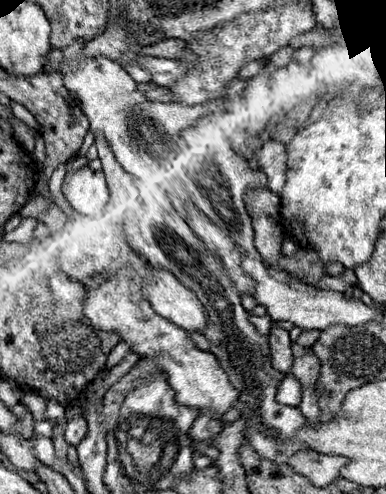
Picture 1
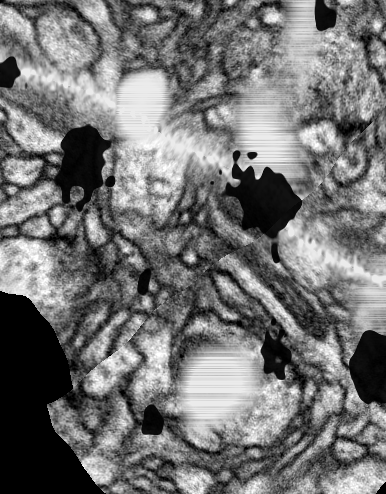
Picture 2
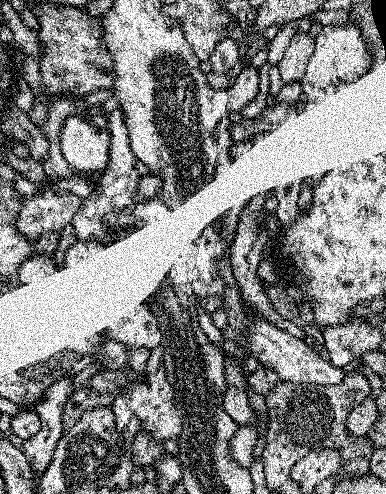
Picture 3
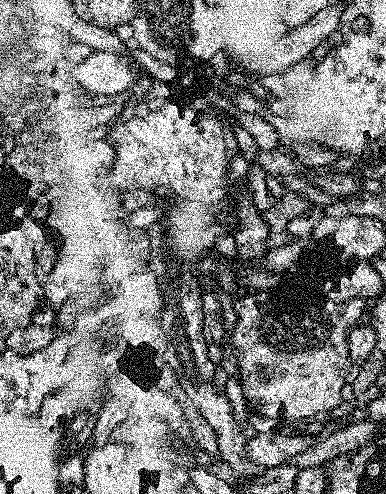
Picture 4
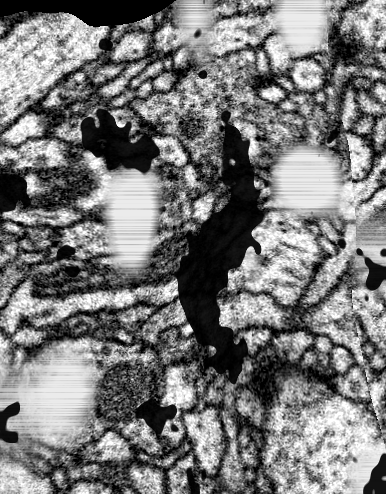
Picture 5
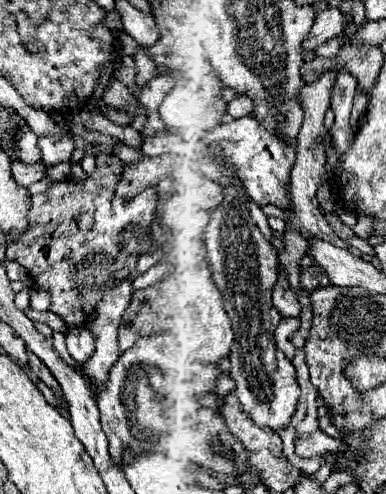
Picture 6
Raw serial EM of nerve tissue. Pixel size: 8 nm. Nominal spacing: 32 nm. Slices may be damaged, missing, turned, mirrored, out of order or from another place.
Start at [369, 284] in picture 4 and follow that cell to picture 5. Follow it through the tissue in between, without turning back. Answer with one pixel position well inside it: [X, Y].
[179, 382]

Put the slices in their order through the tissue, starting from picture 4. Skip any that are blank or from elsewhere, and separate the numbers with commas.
4, 2, 5, 6, 3, 1

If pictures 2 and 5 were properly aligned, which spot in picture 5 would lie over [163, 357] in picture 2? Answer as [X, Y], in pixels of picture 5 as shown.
[166, 400]

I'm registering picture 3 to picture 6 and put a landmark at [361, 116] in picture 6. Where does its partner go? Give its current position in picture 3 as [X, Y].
[309, 204]

